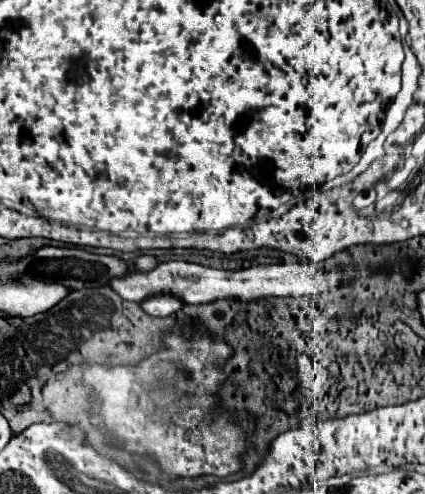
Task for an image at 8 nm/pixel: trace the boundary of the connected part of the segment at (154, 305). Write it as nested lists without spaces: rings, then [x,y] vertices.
[[[152,297],[142,303],[142,309],[146,309],[146,313],[154,317],[168,317],[182,309],[182,301],[178,301],[176,297]]]

